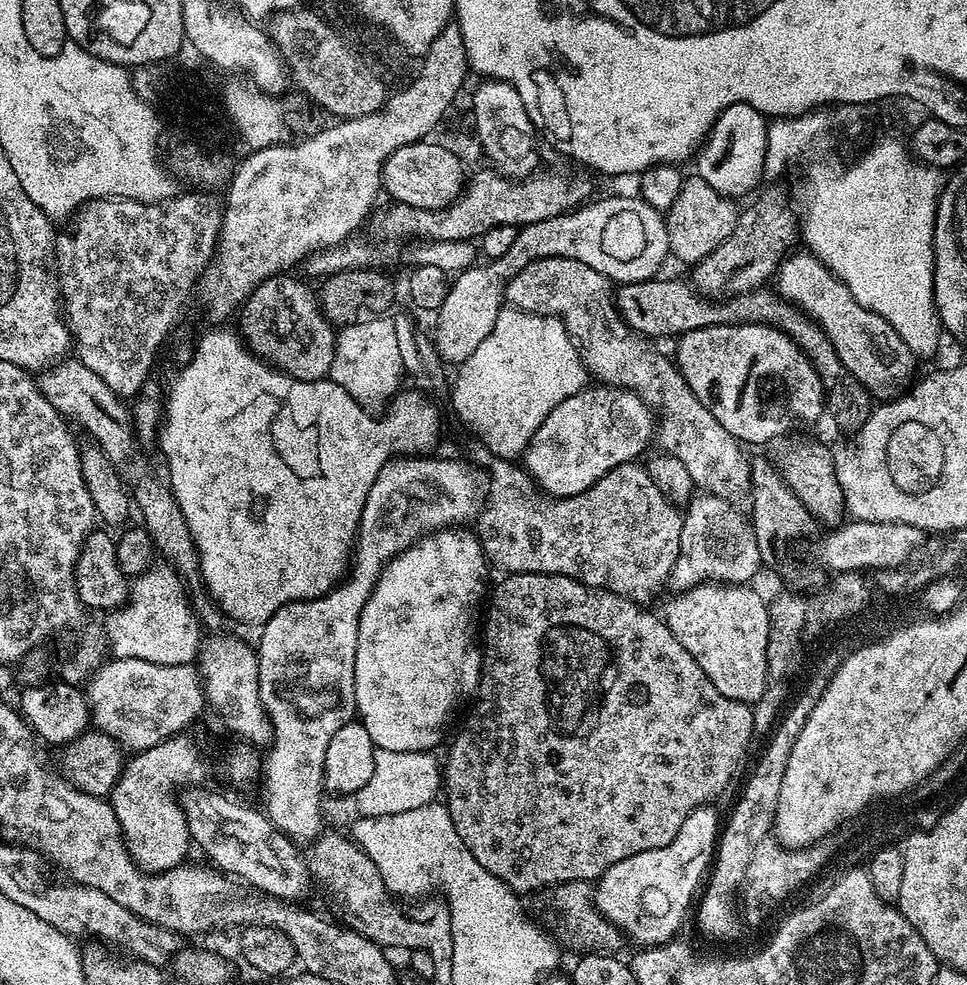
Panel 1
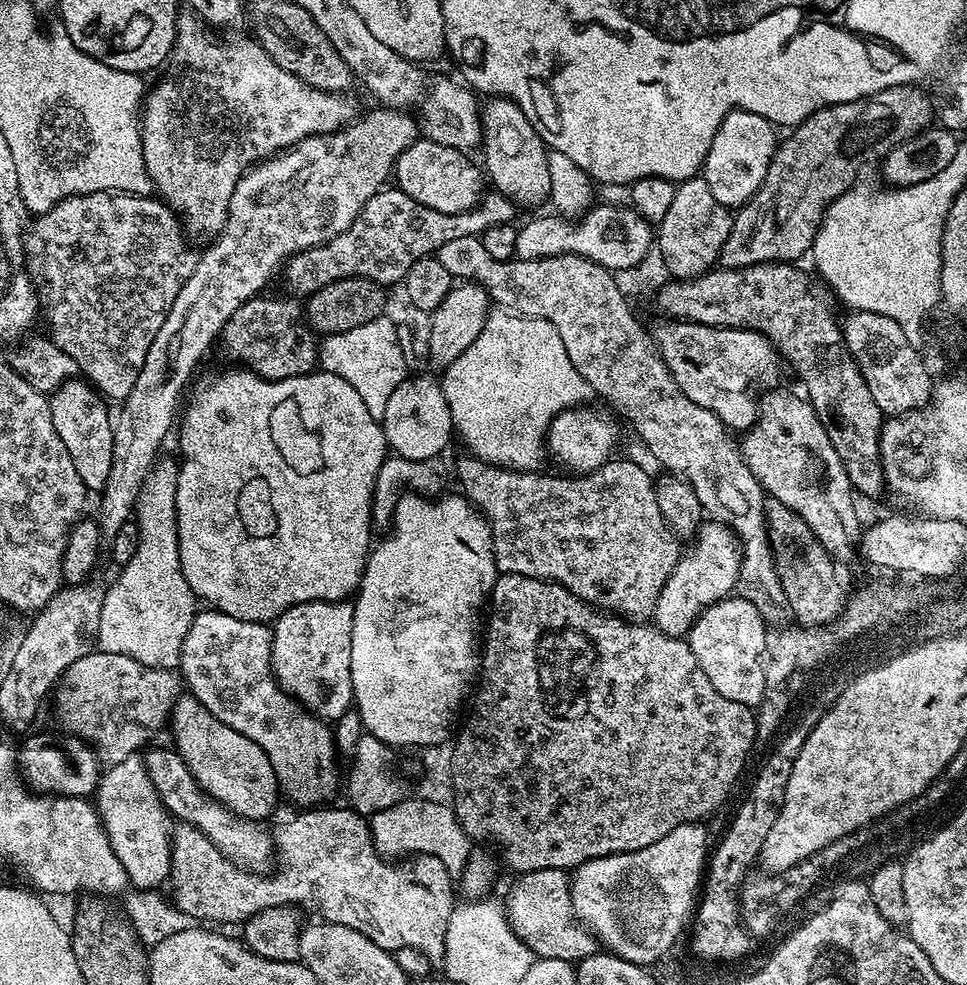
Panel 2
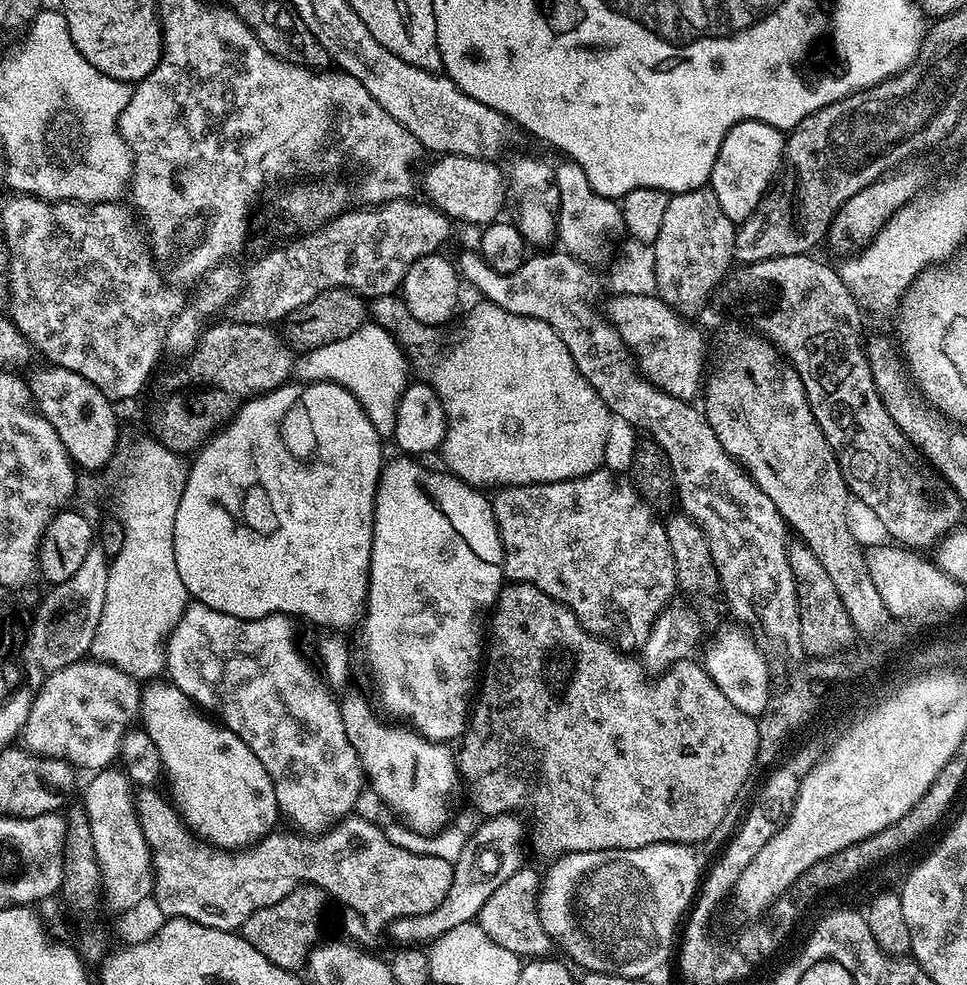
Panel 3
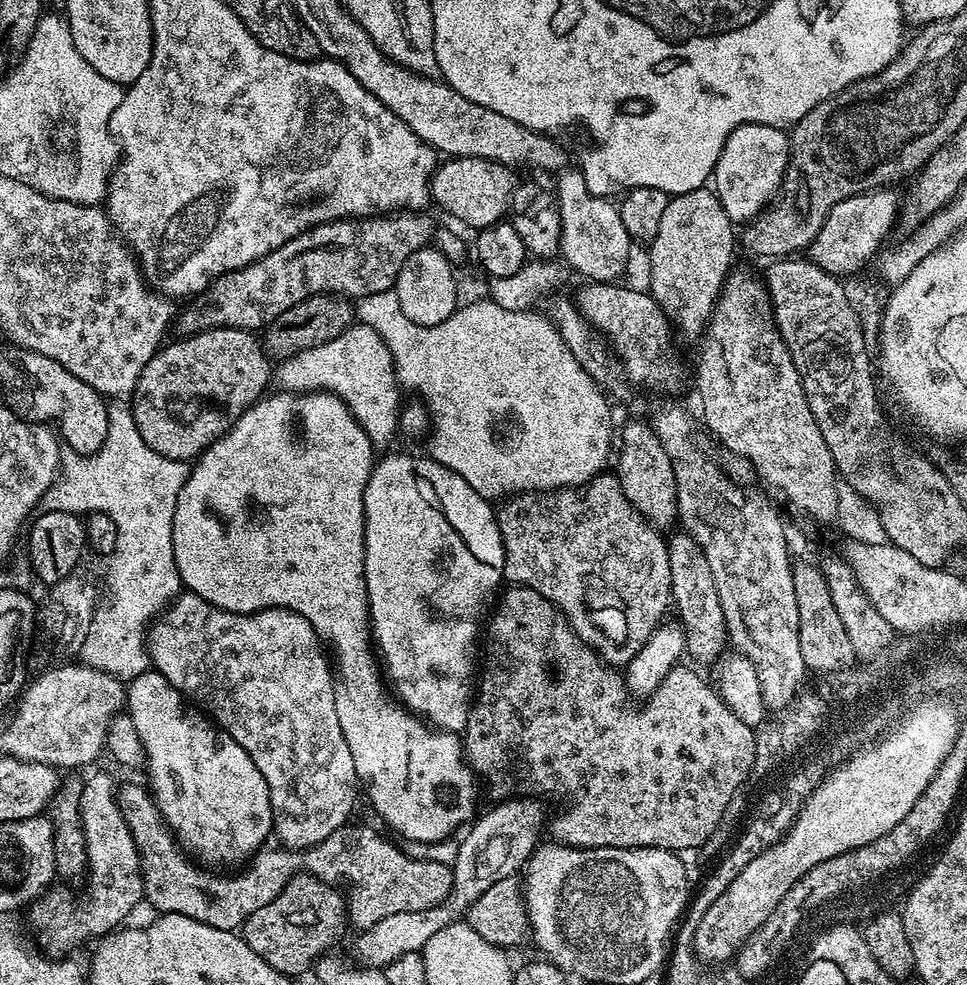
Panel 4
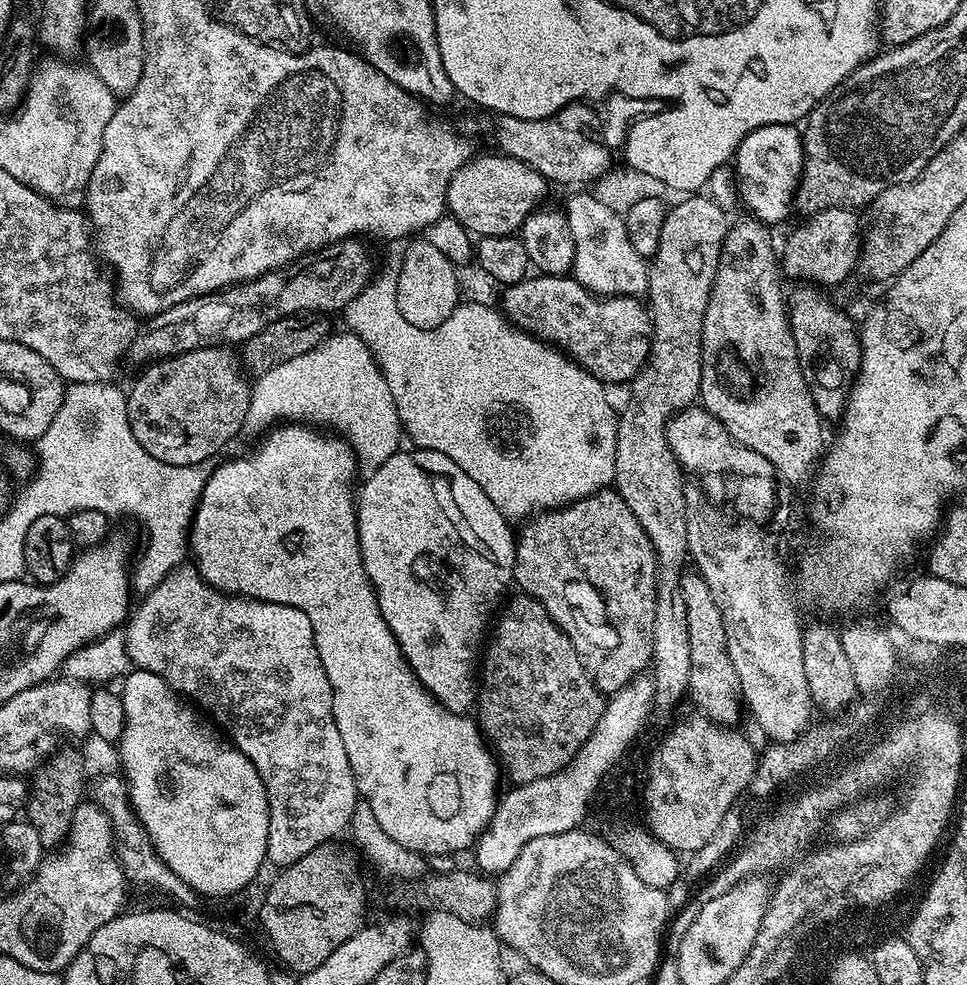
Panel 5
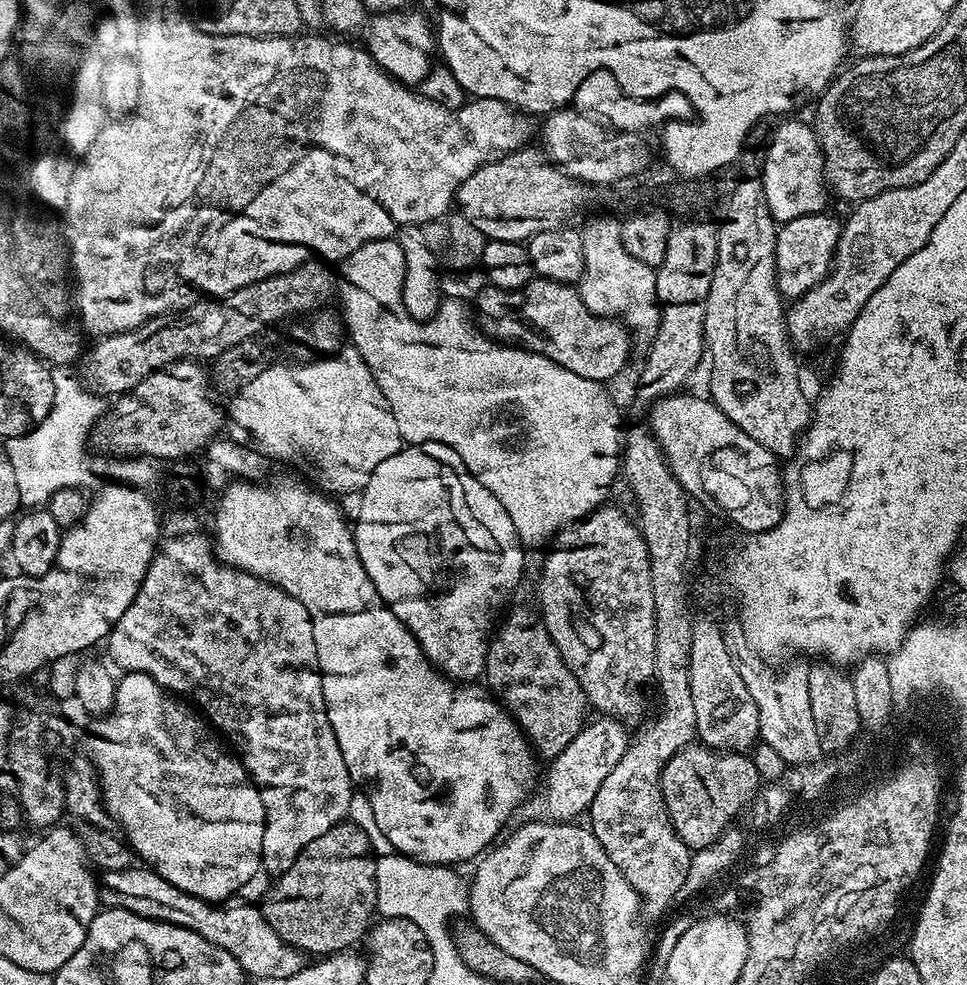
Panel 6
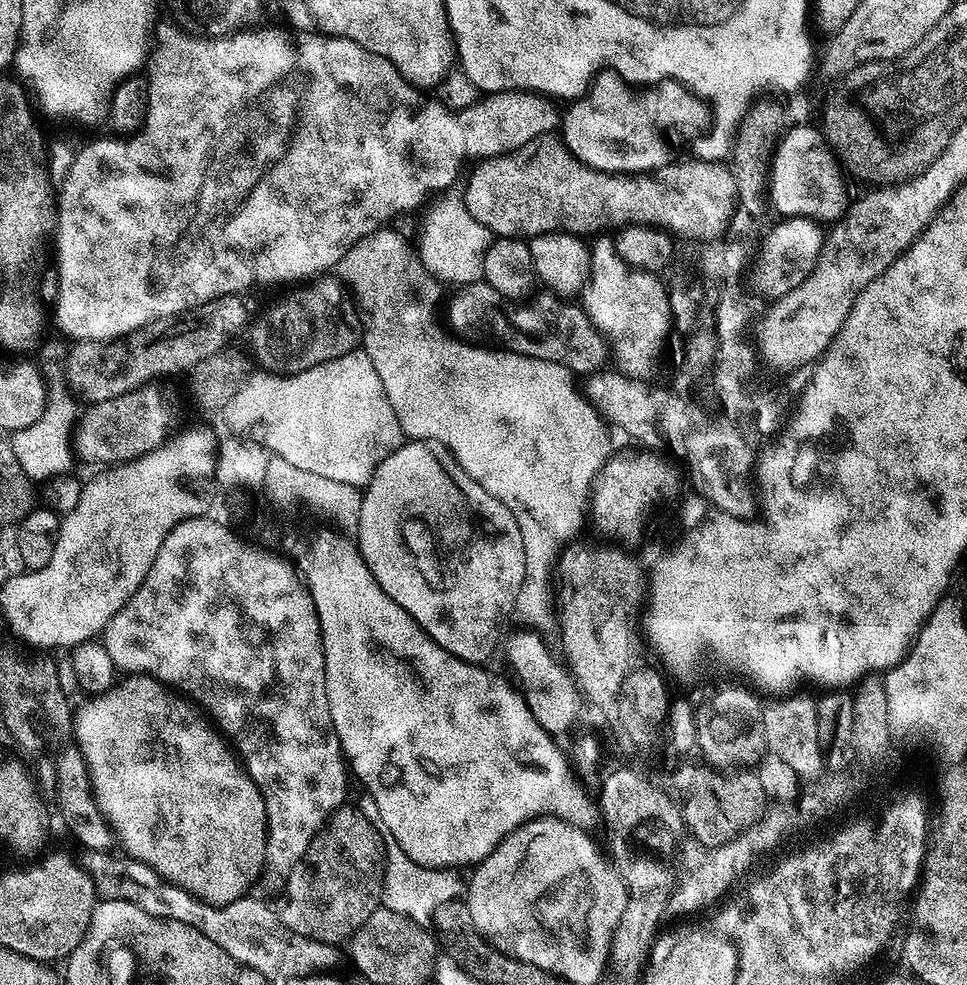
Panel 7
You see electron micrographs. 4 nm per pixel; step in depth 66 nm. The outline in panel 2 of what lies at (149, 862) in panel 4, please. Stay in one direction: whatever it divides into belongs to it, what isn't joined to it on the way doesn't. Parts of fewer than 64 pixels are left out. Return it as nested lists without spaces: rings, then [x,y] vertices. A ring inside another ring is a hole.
[[[316,806],[311,810],[297,811],[300,813],[293,820],[274,829],[278,867],[271,874],[265,875],[240,868],[224,856],[202,830],[186,823],[173,823],[171,903],[178,911],[192,917],[193,921],[203,922],[208,926],[240,926],[254,914],[283,904],[299,906],[304,910],[317,908],[324,915],[321,917],[325,923],[356,929],[370,938],[376,946],[393,954],[405,946],[413,946],[426,955],[434,968],[441,967],[445,960],[446,930],[456,905],[453,873],[436,856],[417,855],[407,862],[393,862],[385,858],[372,841],[370,824],[365,817],[348,806],[332,807]]]

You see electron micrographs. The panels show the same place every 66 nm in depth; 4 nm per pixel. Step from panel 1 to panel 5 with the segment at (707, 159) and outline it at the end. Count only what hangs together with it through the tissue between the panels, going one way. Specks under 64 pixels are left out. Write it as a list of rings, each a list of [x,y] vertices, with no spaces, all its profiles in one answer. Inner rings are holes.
[[[767,124],[755,128],[742,138],[736,148],[736,184],[740,187],[740,200],[751,215],[767,226],[784,220],[794,208],[796,187],[804,173],[804,142],[799,127],[791,124]]]

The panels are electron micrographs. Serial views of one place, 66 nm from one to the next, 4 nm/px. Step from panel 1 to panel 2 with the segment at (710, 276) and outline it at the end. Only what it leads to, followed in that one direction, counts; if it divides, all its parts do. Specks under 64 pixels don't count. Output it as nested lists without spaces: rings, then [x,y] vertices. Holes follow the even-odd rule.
[[[904,84],[854,102],[832,104],[807,116],[789,131],[792,133],[785,140],[783,137],[779,141],[762,186],[733,215],[732,229],[720,251],[719,263],[726,268],[749,268],[755,264],[796,262],[799,256],[807,257],[820,223],[824,221],[824,211],[863,177],[860,175],[864,168],[870,167],[875,160],[876,163],[883,161],[890,150],[917,136],[933,120],[934,104],[925,91],[916,87],[913,92],[908,92],[904,90]]]

